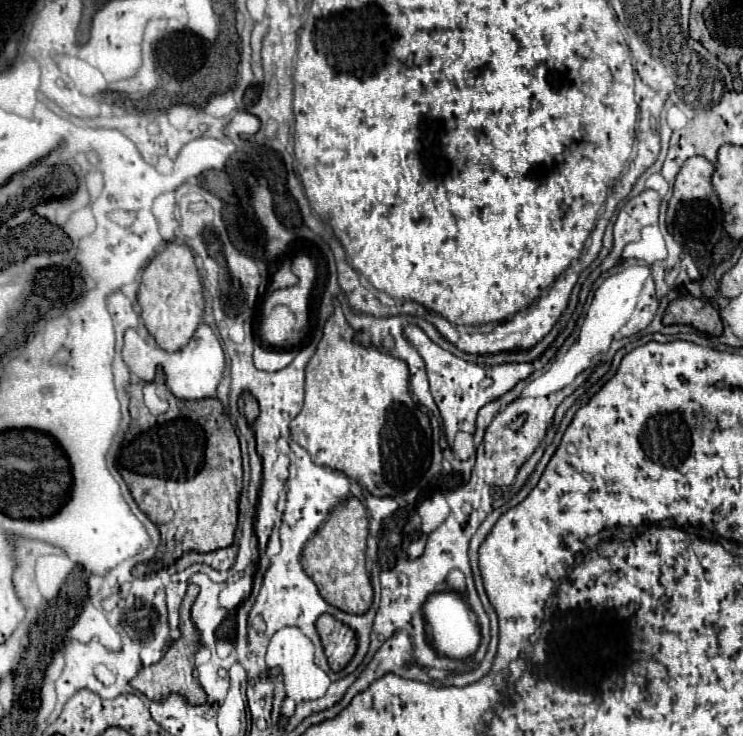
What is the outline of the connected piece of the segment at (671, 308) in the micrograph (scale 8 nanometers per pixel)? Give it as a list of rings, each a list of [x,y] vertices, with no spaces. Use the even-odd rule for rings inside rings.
[[[689,294],[673,300],[667,306],[663,324],[689,324],[699,332],[705,332],[711,336],[723,334],[723,322],[721,322],[719,310],[715,310],[707,300],[693,298]]]

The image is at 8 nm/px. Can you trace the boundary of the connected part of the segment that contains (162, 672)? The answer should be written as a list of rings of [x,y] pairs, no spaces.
[[[189,584],[187,594],[185,594],[183,604],[181,604],[181,620],[179,620],[181,638],[171,644],[171,648],[167,650],[167,654],[165,654],[157,664],[153,664],[153,666],[147,668],[145,672],[141,672],[141,676],[137,676],[137,678],[131,682],[131,684],[135,686],[135,690],[143,692],[149,700],[163,700],[163,698],[167,698],[171,692],[181,694],[181,696],[187,698],[187,702],[191,702],[191,704],[205,704],[205,700],[207,700],[205,690],[201,688],[201,684],[197,682],[197,678],[195,678],[195,674],[193,674],[193,672],[195,672],[195,654],[197,654],[199,648],[201,648],[199,630],[197,630],[197,626],[191,622],[191,606],[193,606],[197,594],[199,594],[199,586],[197,586],[197,584]]]

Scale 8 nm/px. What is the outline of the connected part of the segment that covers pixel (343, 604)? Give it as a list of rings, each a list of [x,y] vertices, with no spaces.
[[[349,498],[337,504],[323,526],[307,540],[301,564],[307,576],[317,584],[319,594],[335,608],[349,614],[363,614],[373,602],[373,588],[365,566],[365,540],[369,536],[369,516],[361,500]]]

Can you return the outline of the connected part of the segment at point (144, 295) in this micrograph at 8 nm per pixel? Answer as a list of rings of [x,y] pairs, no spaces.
[[[167,242],[165,248],[149,262],[141,276],[137,302],[141,306],[143,324],[163,350],[175,352],[191,340],[203,316],[205,300],[193,252],[187,244]]]

